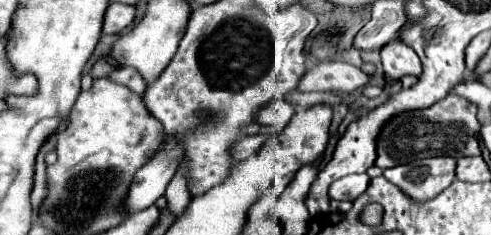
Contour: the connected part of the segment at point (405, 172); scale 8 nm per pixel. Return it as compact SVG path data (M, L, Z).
M429 157L383 171L383 177L397 185L413 203L437 197L455 179L453 157Z

